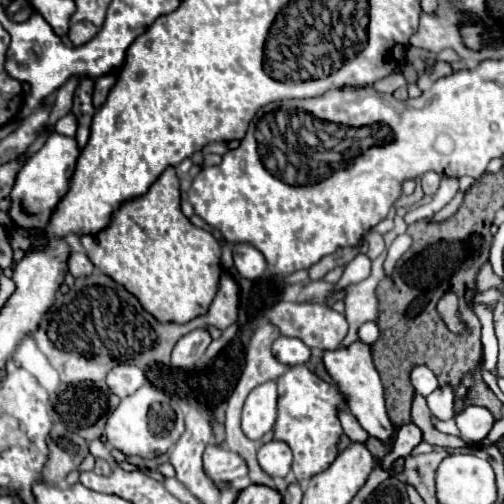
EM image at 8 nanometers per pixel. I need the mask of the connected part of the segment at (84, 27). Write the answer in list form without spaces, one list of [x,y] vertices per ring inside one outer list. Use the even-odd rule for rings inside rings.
[[[77,22],[69,28],[69,40],[73,42],[73,46],[87,44],[95,34],[97,34],[97,28],[89,22]]]

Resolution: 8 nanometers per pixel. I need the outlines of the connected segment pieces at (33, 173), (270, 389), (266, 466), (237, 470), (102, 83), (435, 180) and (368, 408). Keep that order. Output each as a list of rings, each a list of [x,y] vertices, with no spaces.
[[[51,134],[47,142],[43,144],[43,148],[25,162],[21,172],[17,172],[17,180],[7,198],[11,202],[9,214],[13,220],[17,220],[23,226],[23,230],[35,234],[45,228],[53,208],[57,206],[57,202],[65,196],[69,188],[69,180],[73,176],[77,156],[79,156],[79,148],[73,138]]]
[[[265,382],[251,390],[243,406],[241,428],[249,440],[261,440],[277,418],[277,384]]]
[[[271,440],[267,444],[263,444],[257,452],[259,464],[265,472],[269,472],[271,476],[281,476],[287,478],[289,470],[291,470],[291,448],[281,442],[281,440]]]
[[[211,444],[205,450],[205,470],[215,482],[233,482],[247,476],[247,464],[237,452],[225,450],[221,444]]]
[[[105,74],[105,76],[95,80],[95,90],[93,90],[93,106],[95,108],[99,108],[105,102],[105,98],[107,98],[107,94],[109,94],[113,84],[115,84],[115,76],[113,74]]]
[[[427,172],[423,178],[421,178],[421,186],[423,186],[423,192],[427,196],[433,196],[439,188],[439,182],[441,182],[441,176],[435,174],[435,172]]]
[[[355,342],[351,346],[347,346],[345,350],[339,352],[325,352],[323,356],[325,368],[329,370],[333,382],[339,386],[339,390],[343,392],[343,396],[347,398],[349,410],[353,412],[353,416],[359,420],[359,424],[377,440],[381,440],[383,444],[389,444],[389,440],[395,434],[395,426],[389,420],[387,412],[385,412],[385,400],[383,400],[383,386],[379,380],[379,372],[373,366],[371,360],[371,348],[363,342]]]

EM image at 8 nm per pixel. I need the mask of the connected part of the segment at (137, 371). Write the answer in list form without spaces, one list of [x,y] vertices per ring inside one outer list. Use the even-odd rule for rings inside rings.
[[[117,364],[107,372],[107,386],[113,394],[117,394],[119,398],[125,398],[129,394],[133,394],[137,388],[141,388],[145,384],[145,374],[141,368],[133,366],[133,364]]]

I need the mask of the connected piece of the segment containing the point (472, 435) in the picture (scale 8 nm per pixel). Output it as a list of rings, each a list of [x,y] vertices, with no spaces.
[[[467,406],[457,416],[457,426],[465,442],[481,442],[483,438],[487,438],[493,422],[495,418],[491,416],[491,412],[481,406]]]

